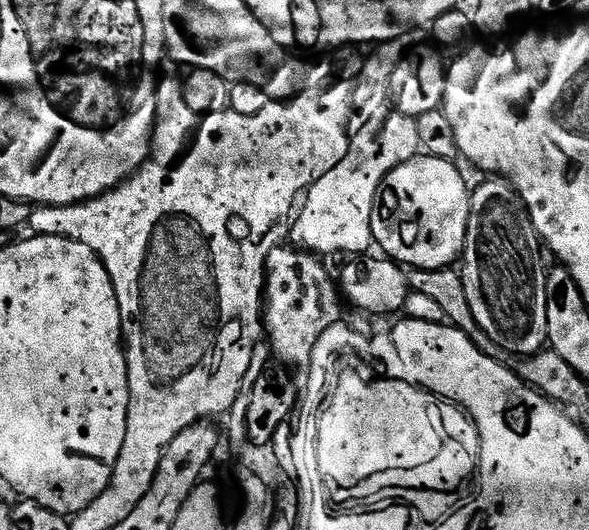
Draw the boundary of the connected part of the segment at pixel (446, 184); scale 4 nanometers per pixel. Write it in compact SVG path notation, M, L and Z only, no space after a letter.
M418 156L399 164L387 175L371 216L373 242L381 245L382 255L415 270L443 270L464 255L471 186L465 183L457 165L456 161Z

